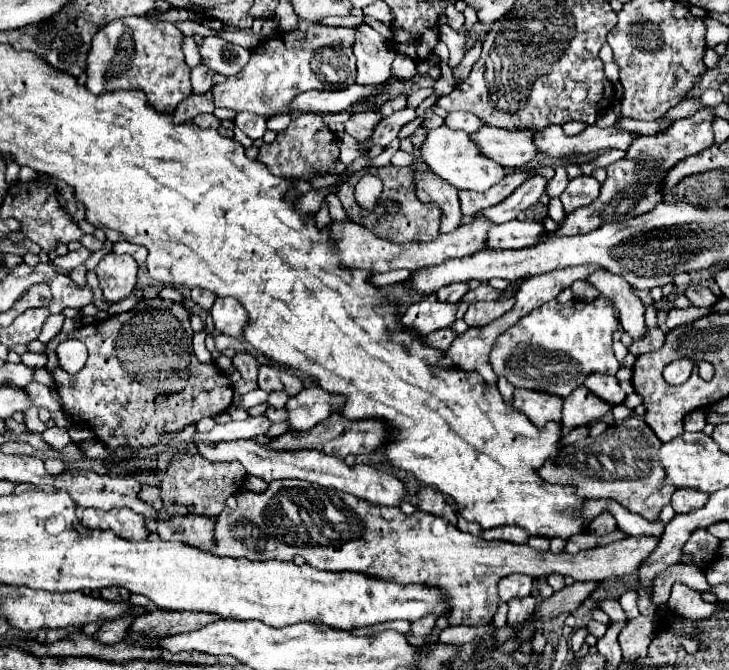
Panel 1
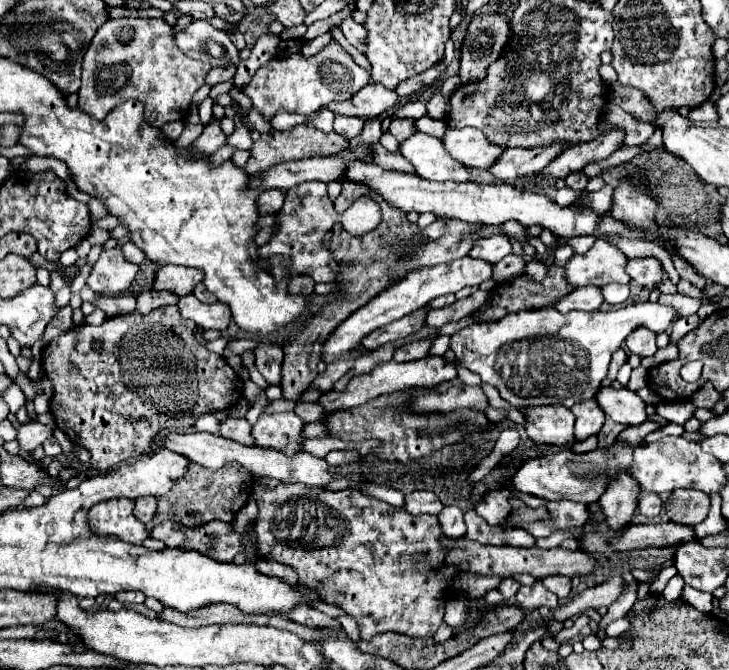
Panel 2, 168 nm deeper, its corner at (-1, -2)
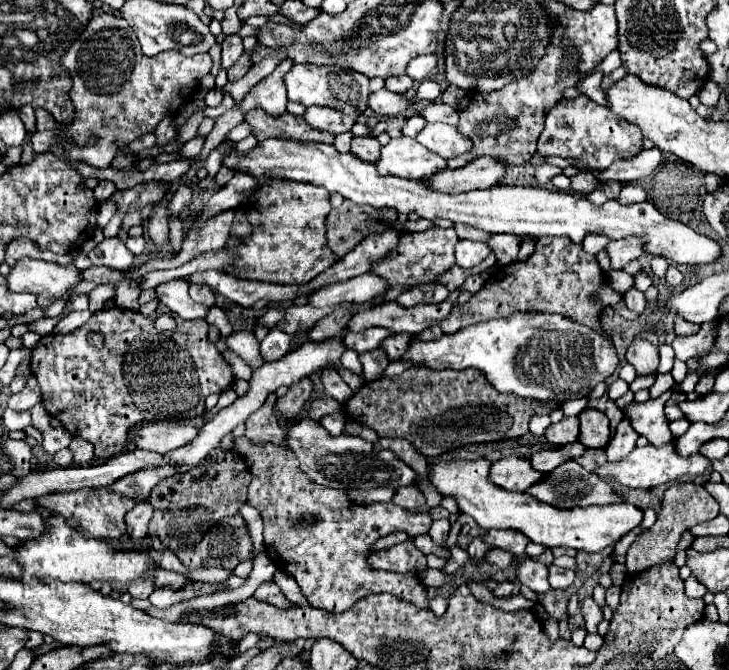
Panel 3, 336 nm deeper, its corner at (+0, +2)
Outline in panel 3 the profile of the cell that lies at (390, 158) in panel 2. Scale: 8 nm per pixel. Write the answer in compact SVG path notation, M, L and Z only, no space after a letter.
M355 136L351 140L351 152L365 162L373 162L379 158L379 150L381 144L377 142L377 138L369 138L369 136Z

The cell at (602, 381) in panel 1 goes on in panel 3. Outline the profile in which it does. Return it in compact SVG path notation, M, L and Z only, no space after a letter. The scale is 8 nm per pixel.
M671 390L665 392L657 400L647 400L647 402L633 402L627 406L625 414L631 418L633 428L639 436L645 436L651 444L671 444L673 436L669 430L669 420L665 418L663 406L671 398Z

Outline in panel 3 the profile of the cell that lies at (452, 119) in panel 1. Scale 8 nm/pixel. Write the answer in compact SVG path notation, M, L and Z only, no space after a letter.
M411 116L407 122L405 122L405 126L403 126L403 134L407 136L407 138L415 138L415 134L419 134L419 130L425 126L425 118L421 118L421 116Z

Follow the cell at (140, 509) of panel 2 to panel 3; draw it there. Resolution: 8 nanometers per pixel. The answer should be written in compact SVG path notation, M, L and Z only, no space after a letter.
M139 502L131 512L127 512L125 524L127 524L127 536L131 538L131 542L135 544L143 542L143 538L147 536L151 514L153 514L153 508L149 506L149 502Z

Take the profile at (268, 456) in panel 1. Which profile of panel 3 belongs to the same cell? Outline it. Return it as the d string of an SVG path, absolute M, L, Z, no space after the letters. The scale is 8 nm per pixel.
M159 421L135 428L133 444L139 450L153 450L159 454L171 452L189 444L197 436L197 430L188 422Z

